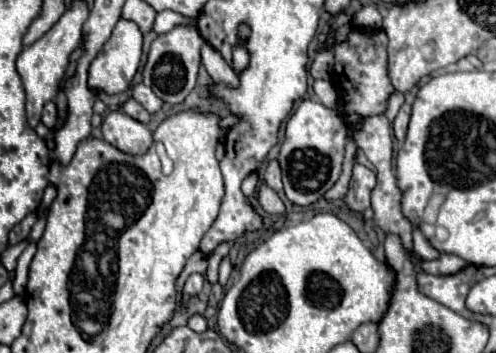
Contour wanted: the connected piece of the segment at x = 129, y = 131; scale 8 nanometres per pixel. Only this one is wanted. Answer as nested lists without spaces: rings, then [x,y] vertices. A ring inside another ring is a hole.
[[[121,110],[105,114],[101,132],[103,132],[105,142],[109,142],[117,150],[121,150],[125,154],[133,154],[133,156],[145,154],[149,150],[149,146],[153,144],[151,130]]]

